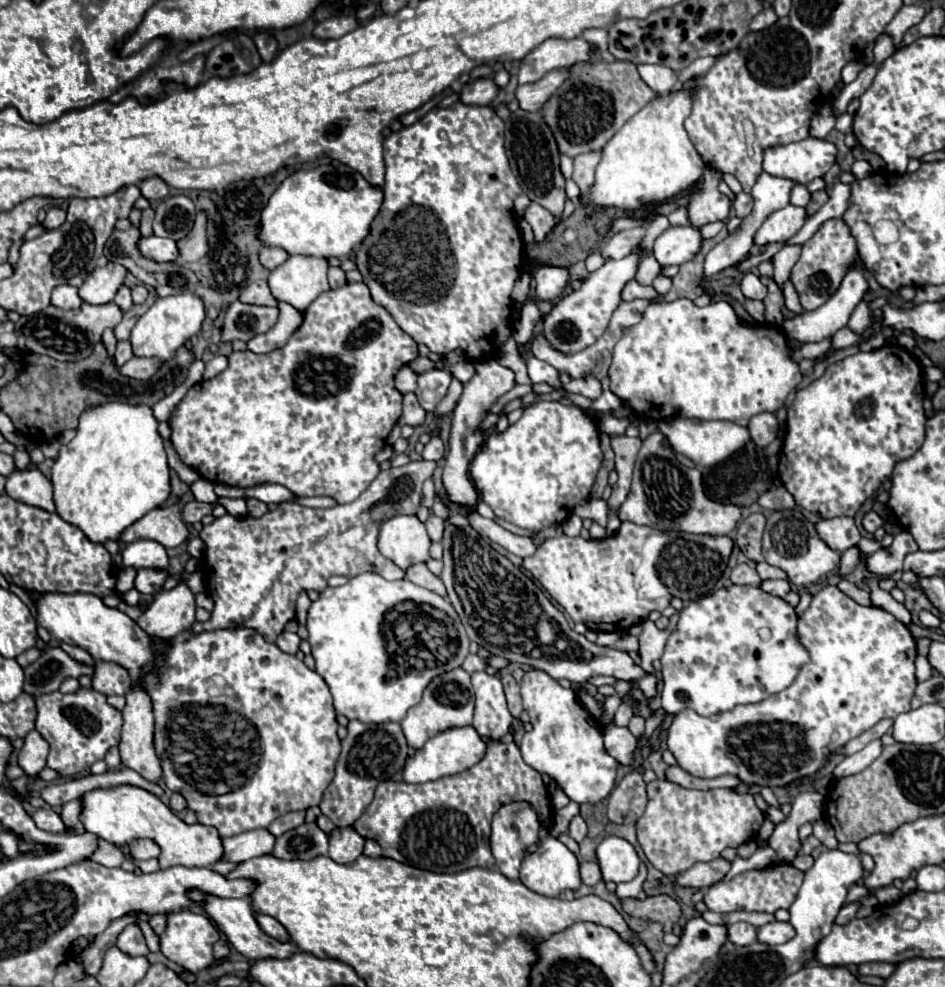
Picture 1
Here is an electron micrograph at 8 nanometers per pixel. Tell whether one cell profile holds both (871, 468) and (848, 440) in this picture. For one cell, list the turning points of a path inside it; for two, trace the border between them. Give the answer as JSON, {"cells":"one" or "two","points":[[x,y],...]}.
{"cells":"one","points":[[876,462],[857,456]]}

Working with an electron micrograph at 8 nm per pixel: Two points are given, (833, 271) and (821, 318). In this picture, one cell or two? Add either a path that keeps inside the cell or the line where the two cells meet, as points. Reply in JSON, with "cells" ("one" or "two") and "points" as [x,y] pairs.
{"cells":"two","points":[[804,311],[816,310],[819,306],[825,304],[839,289],[846,271],[849,270],[851,264],[858,257]]}

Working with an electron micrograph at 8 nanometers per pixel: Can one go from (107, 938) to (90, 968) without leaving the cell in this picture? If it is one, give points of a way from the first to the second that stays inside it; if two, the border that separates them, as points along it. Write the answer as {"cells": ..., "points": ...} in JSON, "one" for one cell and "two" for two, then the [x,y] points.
{"cells":"one","points":[[93,951]]}

